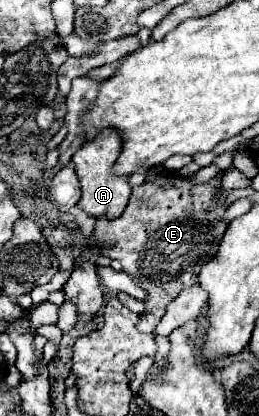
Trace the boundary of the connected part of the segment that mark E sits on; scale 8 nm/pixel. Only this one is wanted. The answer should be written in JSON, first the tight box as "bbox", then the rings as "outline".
{"bbox":[97,171,227,333],"outline":[[[163,171],[153,183],[143,183],[133,189],[129,205],[119,219],[97,219],[97,243],[115,243],[115,247],[103,249],[103,255],[121,261],[123,271],[147,293],[145,313],[137,323],[139,331],[153,333],[167,305],[183,289],[197,283],[201,265],[217,253],[219,241],[227,229],[227,223],[221,219],[225,207],[217,203],[219,193],[221,189],[213,183],[191,185],[189,179],[173,171]]]}

